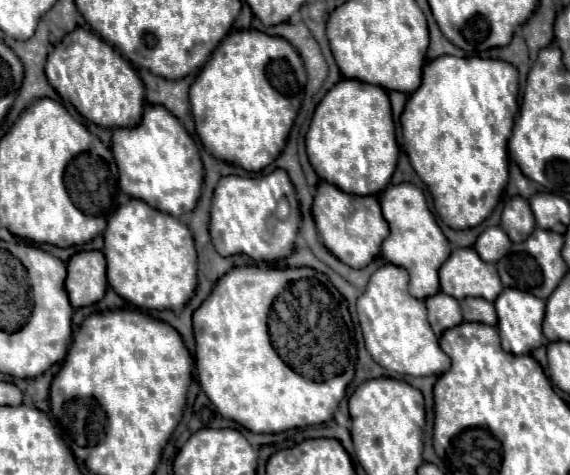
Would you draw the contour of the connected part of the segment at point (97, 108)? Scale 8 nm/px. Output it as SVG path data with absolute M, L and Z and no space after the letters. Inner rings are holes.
M78 26L48 54L46 78L64 100L78 100L78 112L104 128L132 128L144 110L144 84L114 46L88 28Z

